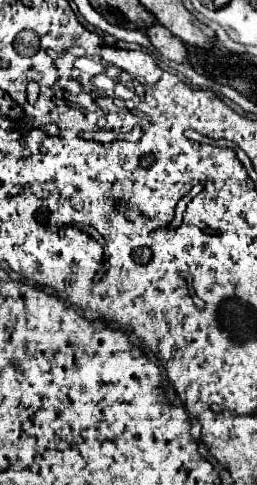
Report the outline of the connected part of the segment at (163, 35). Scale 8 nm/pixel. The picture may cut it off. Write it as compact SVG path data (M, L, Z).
M153 23L149 29L147 29L147 37L151 41L151 45L169 61L175 61L175 63L185 63L187 61L187 49L185 45L181 43L179 37L171 35L169 29L165 29L163 25L159 23Z

